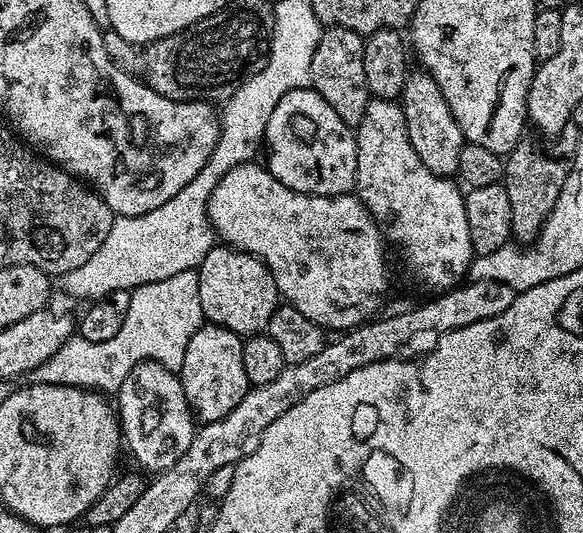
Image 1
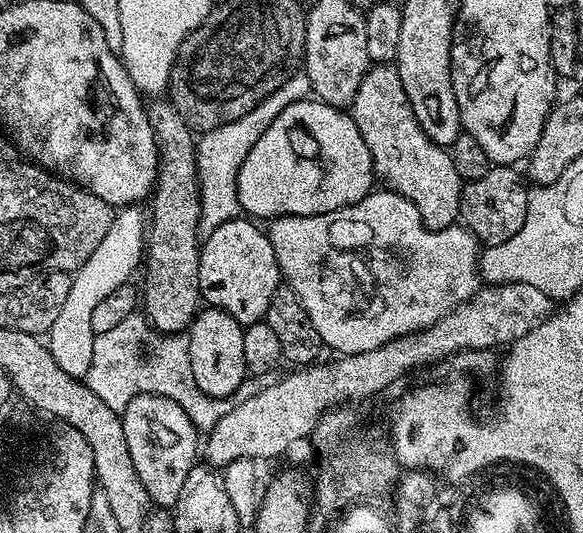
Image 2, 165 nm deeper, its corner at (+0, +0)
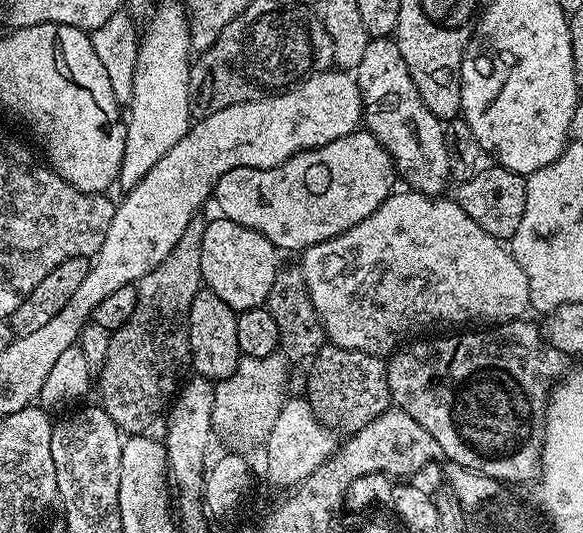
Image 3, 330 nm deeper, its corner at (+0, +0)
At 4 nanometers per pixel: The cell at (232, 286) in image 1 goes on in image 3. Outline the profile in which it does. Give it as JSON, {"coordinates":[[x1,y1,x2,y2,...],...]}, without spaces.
{"coordinates":[[215,219,205,223,202,234,203,287,218,294,218,298,222,298,222,302,226,302,226,306,233,308,237,314,265,307,278,271,278,249,262,234,246,226,238,226,238,222]]}

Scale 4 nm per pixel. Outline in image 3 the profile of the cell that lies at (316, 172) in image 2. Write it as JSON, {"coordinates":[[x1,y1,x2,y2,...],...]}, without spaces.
{"coordinates":[[357,130,346,134,342,138,338,138,334,142,326,142,326,146,318,146,317,148,294,154,276,168,235,168,226,174,222,174,222,178,218,178,214,189,214,204,216,200,217,206,220,207,219,215,223,219,233,220,238,222,238,226,246,226,250,230,262,234,278,250,284,251,285,248,288,252,297,251,296,253,299,253,301,250,314,246,318,242,326,242,338,234,350,230,350,226,358,226,358,222,362,222,362,218,370,218,370,214,374,214,374,210,378,210,378,206,382,206,382,202,386,202,386,198,392,195,397,184,398,177,396,167,392,164,392,155,384,149,382,142,378,142,378,138,374,138,374,134,370,134,367,130]]}

